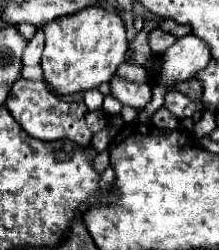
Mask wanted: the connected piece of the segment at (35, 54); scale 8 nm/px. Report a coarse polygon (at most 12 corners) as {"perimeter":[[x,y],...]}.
{"perimeter":[[39,29],[23,53],[23,65],[39,65],[43,31]]}

